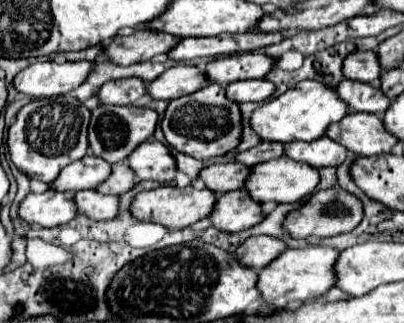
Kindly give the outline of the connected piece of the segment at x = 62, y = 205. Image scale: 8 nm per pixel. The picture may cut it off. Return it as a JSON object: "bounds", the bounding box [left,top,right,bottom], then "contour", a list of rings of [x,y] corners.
{"bounds":[18,189,78,227],"contour":[[[46,189],[44,193],[30,193],[18,209],[20,219],[26,223],[36,223],[40,227],[56,227],[72,221],[78,215],[74,197],[66,191]]]}

